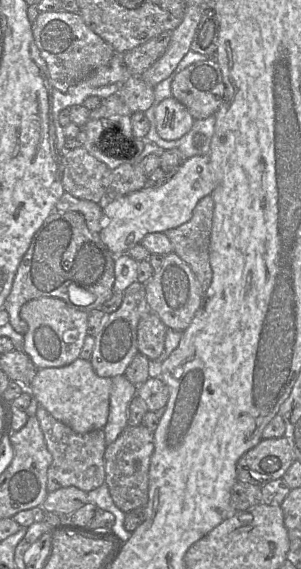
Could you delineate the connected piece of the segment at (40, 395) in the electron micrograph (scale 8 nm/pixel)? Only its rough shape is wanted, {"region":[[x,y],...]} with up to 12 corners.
{"region":[[81,358],[38,369],[39,405],[77,433],[104,428],[111,378]]}

